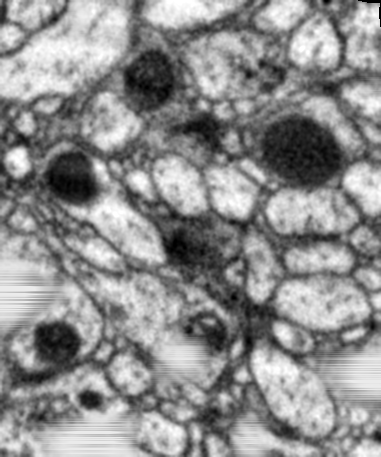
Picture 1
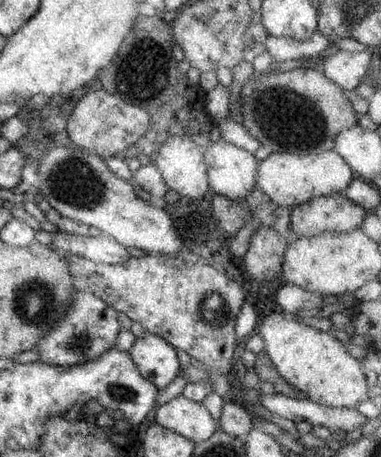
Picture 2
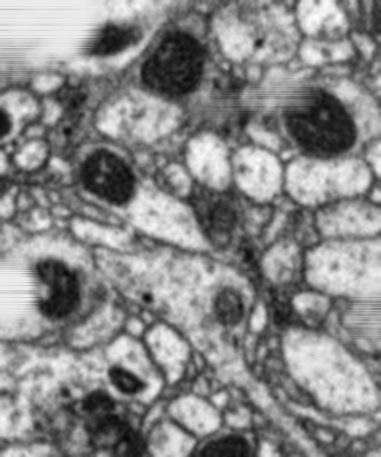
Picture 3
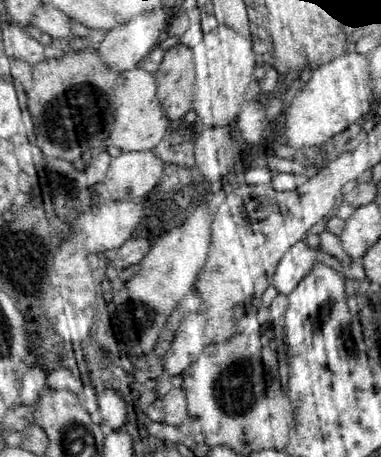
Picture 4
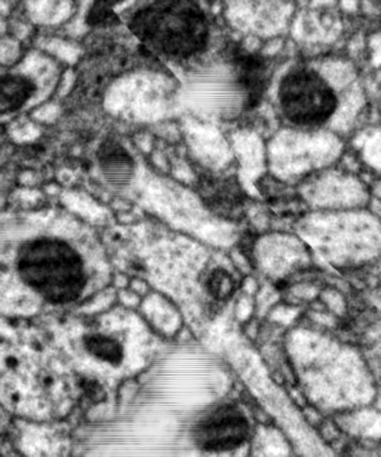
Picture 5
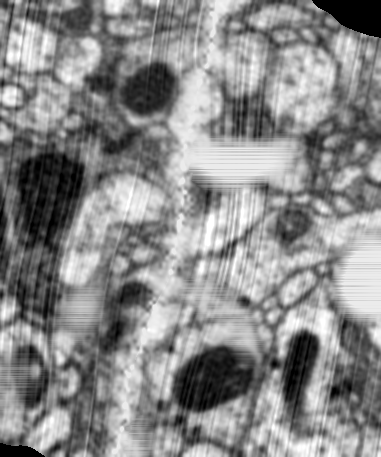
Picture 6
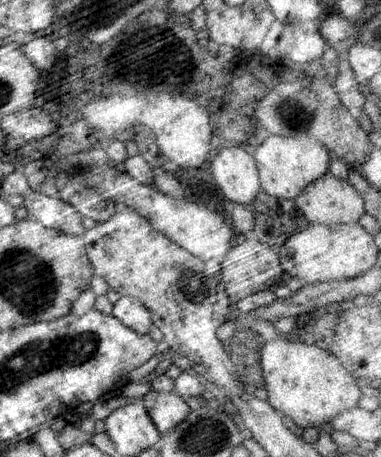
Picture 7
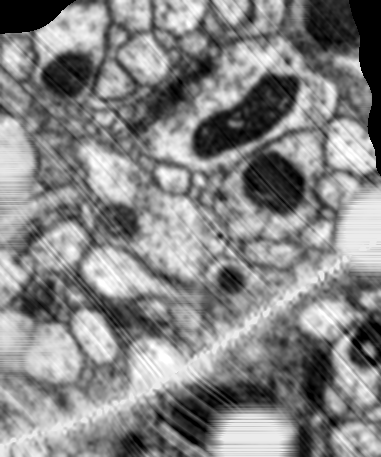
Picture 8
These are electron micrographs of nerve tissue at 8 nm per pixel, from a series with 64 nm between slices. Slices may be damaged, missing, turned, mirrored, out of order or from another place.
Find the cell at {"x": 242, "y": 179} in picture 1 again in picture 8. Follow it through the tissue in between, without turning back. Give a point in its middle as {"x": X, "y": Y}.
{"x": 94, "y": 336}

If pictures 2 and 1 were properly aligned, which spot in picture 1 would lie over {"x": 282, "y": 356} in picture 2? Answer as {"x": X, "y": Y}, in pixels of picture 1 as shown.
{"x": 268, "y": 388}

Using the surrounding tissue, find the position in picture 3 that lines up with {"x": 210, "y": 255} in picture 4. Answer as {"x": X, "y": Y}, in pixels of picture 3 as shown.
{"x": 185, "y": 254}

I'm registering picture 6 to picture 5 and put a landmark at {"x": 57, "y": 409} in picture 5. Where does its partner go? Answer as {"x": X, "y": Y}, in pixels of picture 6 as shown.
{"x": 348, "y": 431}

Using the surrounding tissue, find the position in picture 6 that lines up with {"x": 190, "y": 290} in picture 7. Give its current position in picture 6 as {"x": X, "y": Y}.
{"x": 291, "y": 229}

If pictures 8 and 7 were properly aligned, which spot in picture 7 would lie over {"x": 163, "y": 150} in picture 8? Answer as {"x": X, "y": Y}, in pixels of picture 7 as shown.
{"x": 132, "y": 338}

